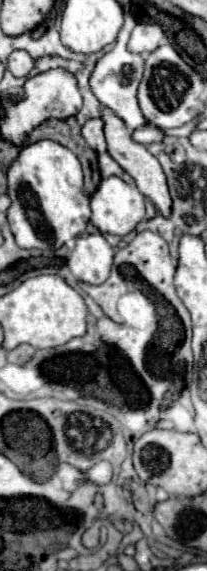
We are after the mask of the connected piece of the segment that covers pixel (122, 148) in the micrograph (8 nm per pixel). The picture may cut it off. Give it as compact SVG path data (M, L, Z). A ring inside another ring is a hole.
M101 107L101 119L103 119L103 131L105 131L105 141L107 141L107 153L133 177L133 181L137 183L139 191L149 197L157 207L161 215L169 215L171 211L171 197L169 197L169 189L167 189L167 179L165 173L159 165L159 161L147 151L145 145L135 143L131 139L131 131L127 129L127 125L123 123L123 119L119 119L109 107Z

